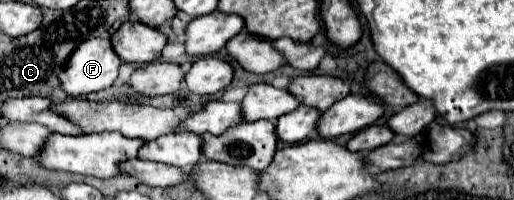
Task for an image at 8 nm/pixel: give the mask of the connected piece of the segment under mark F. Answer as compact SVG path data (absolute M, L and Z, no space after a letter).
M110 36L90 38L76 48L76 54L72 54L72 62L68 62L68 70L60 74L62 88L70 96L110 88L118 78L118 70L122 64L124 60L114 52Z

